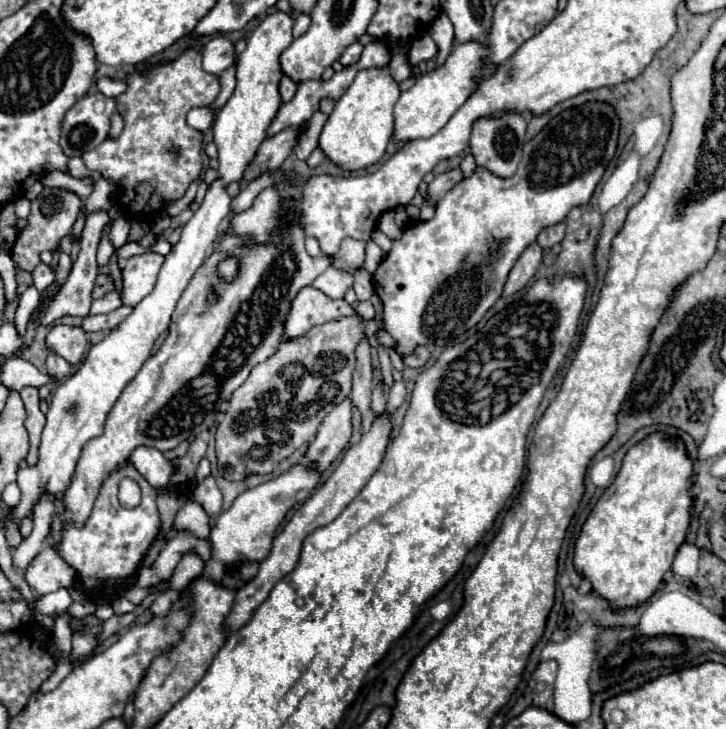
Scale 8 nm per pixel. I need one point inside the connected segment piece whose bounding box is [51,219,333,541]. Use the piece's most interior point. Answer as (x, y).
(212, 346)

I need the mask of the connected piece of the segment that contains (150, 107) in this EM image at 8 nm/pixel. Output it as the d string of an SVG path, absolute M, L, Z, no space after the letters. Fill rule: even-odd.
M187 49L175 61L153 67L149 75L133 71L127 77L127 91L117 97L117 111L125 119L123 133L115 139L105 139L81 159L89 169L119 183L117 199L129 217L157 217L169 201L185 195L191 181L199 179L203 169L201 133L185 123L185 115L191 107L213 103L217 93L219 79L201 69L201 53L197 49Z

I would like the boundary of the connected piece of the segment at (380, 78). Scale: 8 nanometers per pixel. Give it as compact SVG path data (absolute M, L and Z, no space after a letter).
M389 65L359 71L343 97L335 101L335 109L323 127L319 147L325 155L347 171L367 169L377 163L385 153L389 137L393 135L393 105L397 103L399 93L399 83L391 77Z

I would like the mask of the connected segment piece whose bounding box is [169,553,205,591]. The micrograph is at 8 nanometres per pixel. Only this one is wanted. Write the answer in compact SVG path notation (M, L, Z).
M187 553L179 561L179 565L175 567L169 587L171 589L177 589L177 591L183 591L193 579L197 579L203 573L203 567L205 567L205 563L195 553Z

